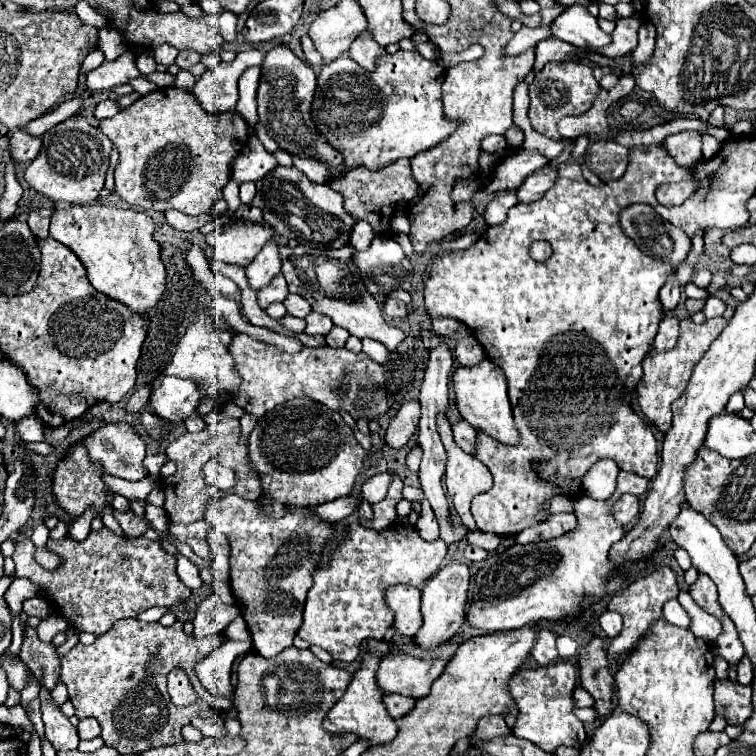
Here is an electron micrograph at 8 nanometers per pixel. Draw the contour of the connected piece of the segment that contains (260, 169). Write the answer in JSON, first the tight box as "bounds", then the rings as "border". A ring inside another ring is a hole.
{"bounds":[232,128,278,182],"border":[[[250,128],[250,140],[248,140],[248,148],[250,154],[240,154],[238,160],[234,160],[232,164],[232,178],[236,182],[258,182],[262,176],[266,176],[266,172],[270,172],[270,168],[276,168],[278,162],[272,154],[268,154],[264,150],[264,146],[260,144],[260,140],[254,134],[254,128]]]}

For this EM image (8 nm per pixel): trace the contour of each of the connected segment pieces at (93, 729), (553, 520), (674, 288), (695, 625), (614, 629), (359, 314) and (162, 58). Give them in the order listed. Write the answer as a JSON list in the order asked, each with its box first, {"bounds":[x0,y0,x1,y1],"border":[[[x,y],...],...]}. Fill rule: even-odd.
[{"bounds":[78,718,100,740],"border":[[[82,718],[78,724],[78,736],[82,740],[92,740],[96,736],[100,736],[100,724],[94,718]]]},{"bounds":[516,514,576,544],"border":[[[556,514],[548,516],[544,522],[526,528],[516,534],[518,544],[528,544],[528,542],[540,542],[540,540],[550,540],[556,536],[562,536],[568,530],[576,528],[576,516],[570,514]]]},{"bounds":[660,274,682,314],"border":[[[672,274],[672,276],[668,278],[668,282],[666,282],[666,284],[662,286],[662,290],[660,290],[660,302],[662,302],[662,312],[664,312],[664,314],[672,312],[672,310],[678,306],[680,294],[682,294],[682,290],[680,290],[680,286],[678,286],[678,282],[676,282],[676,276]]]},{"bounds":[678,592,720,642],"border":[[[680,592],[678,602],[680,602],[680,604],[686,608],[686,612],[690,614],[690,620],[692,620],[690,630],[692,630],[696,636],[700,636],[700,638],[704,638],[704,640],[708,642],[708,640],[712,640],[714,636],[720,634],[720,620],[714,618],[714,616],[708,616],[706,612],[702,612],[702,610],[692,602],[692,598],[690,598],[688,592]]]},{"bounds":[600,612,622,638],"border":[[[604,612],[600,616],[600,626],[606,632],[606,638],[616,638],[622,630],[622,616],[618,616],[618,612]]]},{"bounds":[280,246,406,352],"border":[[[284,246],[280,248],[280,256],[282,256],[282,274],[288,282],[290,292],[304,296],[312,304],[314,312],[330,316],[336,326],[346,328],[352,336],[372,338],[384,344],[388,352],[394,352],[398,344],[406,338],[406,334],[400,328],[392,326],[386,320],[376,298],[362,284],[358,266],[354,264],[354,254],[348,262],[342,262],[338,250],[318,250],[310,246],[296,246],[296,248]]]},{"bounds":[154,44,178,68],"border":[[[164,44],[164,46],[158,46],[158,48],[154,48],[154,58],[156,58],[156,62],[158,64],[164,64],[166,68],[170,68],[172,64],[174,64],[174,60],[176,60],[176,56],[178,56],[178,50],[176,48],[172,48],[172,46],[168,46],[168,44]]]}]

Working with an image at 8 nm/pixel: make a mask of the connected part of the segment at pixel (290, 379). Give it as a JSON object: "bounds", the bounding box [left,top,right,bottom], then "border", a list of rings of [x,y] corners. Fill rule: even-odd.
{"bounds":[228,334,388,420],"border":[[[234,334],[232,344],[228,346],[234,362],[236,362],[236,372],[242,378],[242,384],[238,386],[238,396],[236,396],[236,404],[240,408],[244,408],[248,414],[254,416],[264,416],[270,408],[274,408],[276,404],[284,404],[292,398],[298,396],[308,396],[314,402],[320,402],[336,412],[348,412],[354,420],[374,420],[380,414],[384,414],[388,410],[388,390],[386,390],[386,370],[382,364],[374,362],[372,358],[368,358],[364,352],[354,354],[346,348],[330,348],[330,346],[322,346],[322,348],[304,348],[298,354],[286,354],[280,348],[254,340],[246,334]]]}

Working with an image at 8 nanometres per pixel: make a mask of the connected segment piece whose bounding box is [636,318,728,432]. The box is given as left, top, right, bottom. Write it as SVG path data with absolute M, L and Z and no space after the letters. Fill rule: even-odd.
M684 318L680 322L680 336L676 346L670 352L662 352L662 354L654 354L654 356L646 356L642 362L644 368L644 376L636 386L638 392L638 404L644 412L644 416L650 420L650 424L660 430L660 432L668 432L670 424L672 424L672 402L676 398L680 398L680 394L686 390L686 384L692 376L692 370L696 366L696 362L706 354L706 350L710 348L710 344L718 338L718 334L722 332L722 328L726 328L726 320L724 318L712 318L700 326L696 326L690 318Z

